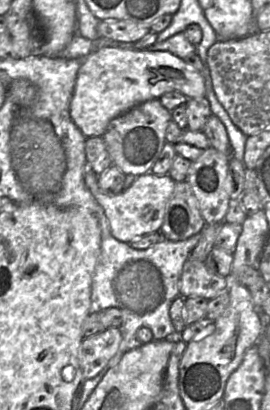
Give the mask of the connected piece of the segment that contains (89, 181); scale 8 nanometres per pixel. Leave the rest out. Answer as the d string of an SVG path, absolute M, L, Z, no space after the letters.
M90 169L85 173L84 182L103 208L112 236L118 241L129 244L147 234L160 231L166 206L175 186L175 182L169 174L157 176L152 174L151 171L137 176L128 189L115 196L108 196L101 191L98 185L98 175Z

